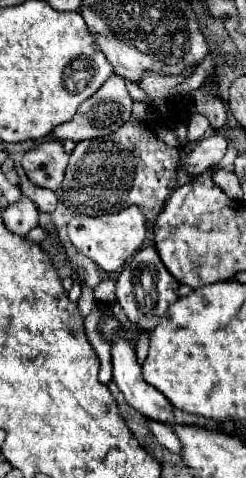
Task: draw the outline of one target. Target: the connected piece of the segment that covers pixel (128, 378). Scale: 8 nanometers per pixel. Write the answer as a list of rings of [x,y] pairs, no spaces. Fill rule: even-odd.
[[[103,314],[99,320],[99,332],[101,336],[105,336],[109,340],[111,346],[111,360],[113,360],[113,380],[119,386],[119,390],[123,392],[125,400],[129,406],[133,406],[135,410],[139,410],[143,416],[149,416],[153,420],[161,420],[165,424],[195,424],[195,426],[205,426],[209,430],[217,430],[217,424],[209,424],[209,420],[197,420],[197,416],[189,416],[185,412],[181,412],[179,408],[173,408],[173,404],[169,404],[169,400],[165,400],[165,396],[161,396],[161,392],[157,392],[155,388],[149,388],[149,384],[145,384],[143,376],[141,376],[141,364],[137,362],[137,352],[133,342],[121,334],[121,322],[111,314]]]

